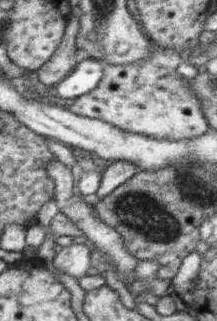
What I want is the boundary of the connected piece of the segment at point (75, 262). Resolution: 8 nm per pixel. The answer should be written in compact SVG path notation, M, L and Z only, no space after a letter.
M76 240L55 254L53 264L62 274L76 278L85 276L91 267L91 249L92 246L85 240Z

